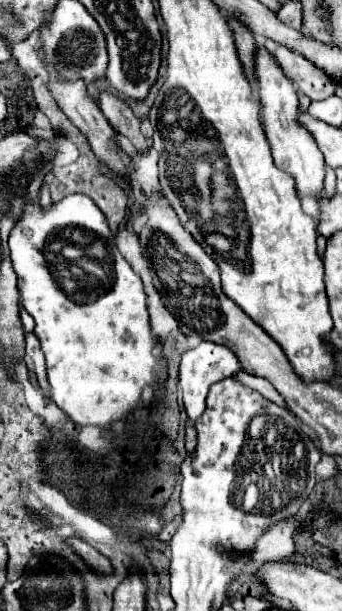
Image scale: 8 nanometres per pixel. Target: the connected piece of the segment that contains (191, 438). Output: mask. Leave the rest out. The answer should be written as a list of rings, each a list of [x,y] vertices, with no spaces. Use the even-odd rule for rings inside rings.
[[[187,419],[185,428],[185,448],[189,454],[193,454],[197,444],[197,431],[190,419]]]

